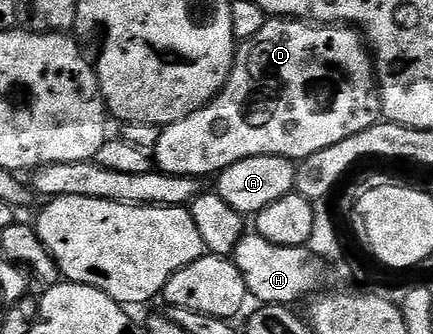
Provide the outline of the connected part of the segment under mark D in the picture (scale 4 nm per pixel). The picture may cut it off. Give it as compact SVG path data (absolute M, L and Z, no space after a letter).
M269 19L266 20L263 31L259 31L259 35L254 35L252 39L242 41L236 46L233 70L227 79L227 83L218 91L216 97L203 108L196 109L191 115L162 128L158 142L151 150L151 161L160 172L167 175L183 175L184 177L200 177L202 179L219 175L224 169L231 167L231 163L239 163L239 159L251 159L255 155L275 155L276 157L285 157L294 163L300 163L305 158L315 155L327 147L335 147L335 143L343 143L343 139L347 139L359 131L367 131L367 127L378 124L382 117L381 91L377 87L371 54L364 36L356 28L340 23L318 25L308 21L294 21L292 19Z

